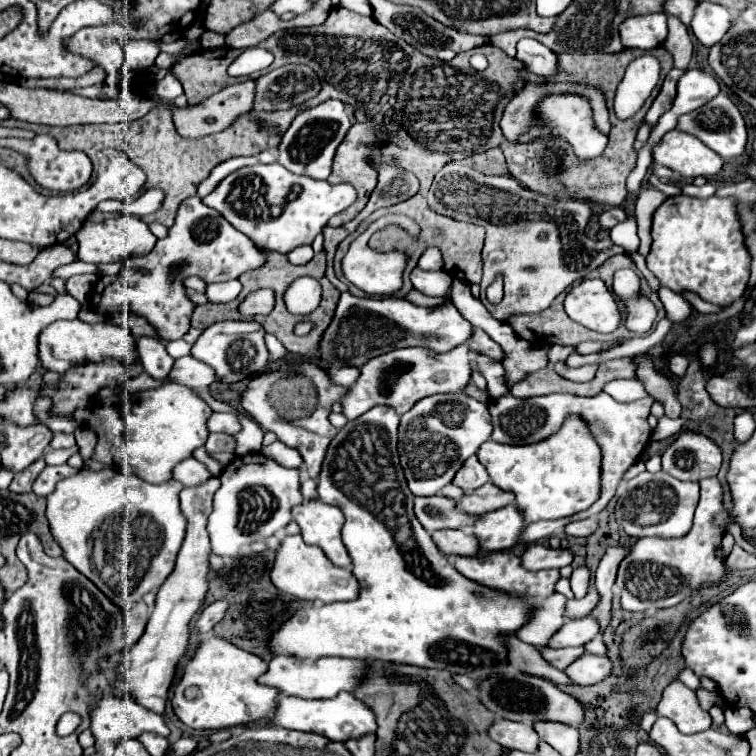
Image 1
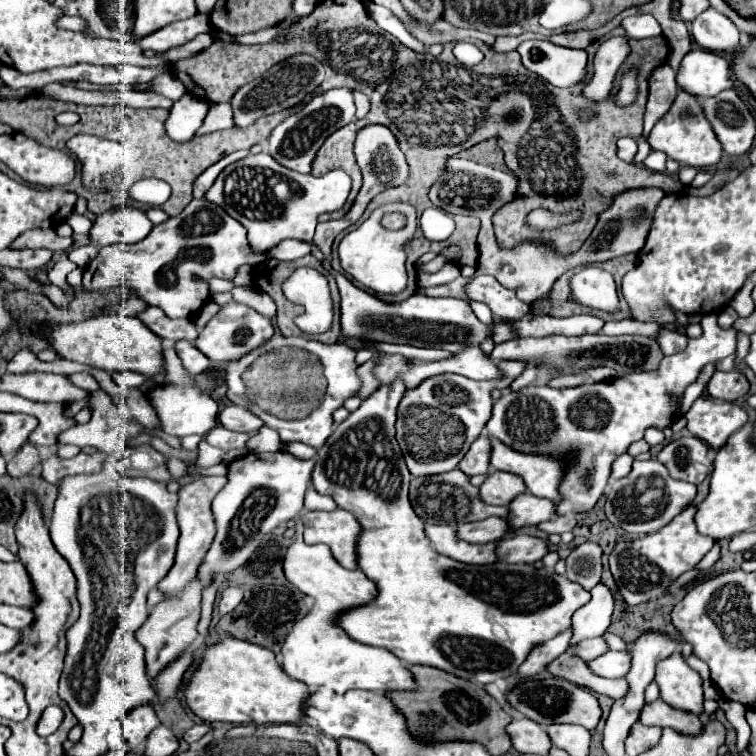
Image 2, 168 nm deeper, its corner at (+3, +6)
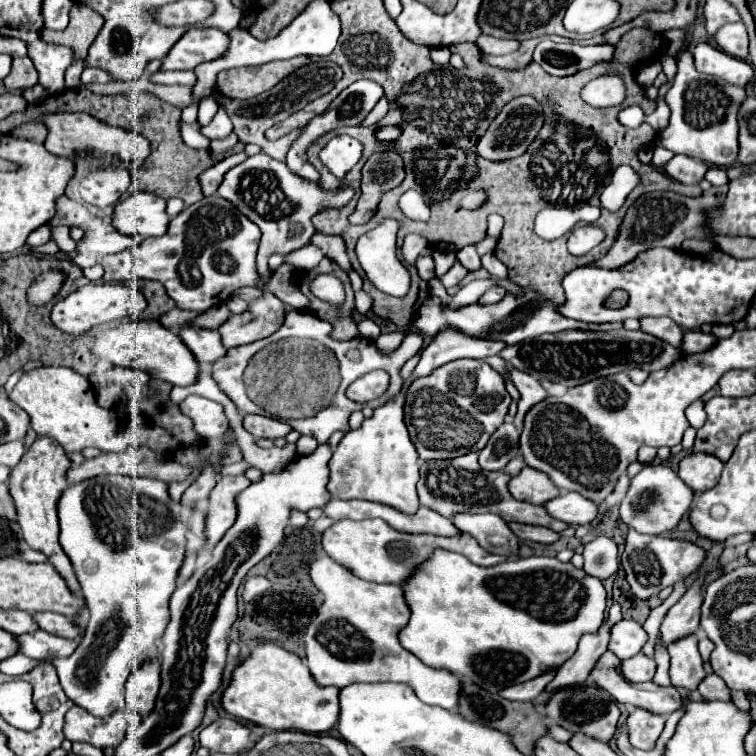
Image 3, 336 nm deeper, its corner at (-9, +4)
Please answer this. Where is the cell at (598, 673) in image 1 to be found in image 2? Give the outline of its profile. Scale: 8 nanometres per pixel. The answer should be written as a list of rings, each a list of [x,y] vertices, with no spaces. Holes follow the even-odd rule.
[[[606,651],[600,657],[588,661],[586,665],[590,667],[592,673],[596,673],[600,677],[618,679],[618,677],[624,677],[628,673],[630,659],[632,657],[626,651]]]

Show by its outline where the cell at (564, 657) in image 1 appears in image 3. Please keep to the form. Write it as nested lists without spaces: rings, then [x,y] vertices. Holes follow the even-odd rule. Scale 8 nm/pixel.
[[[622,619],[610,629],[608,649],[614,651],[620,659],[630,659],[632,655],[642,651],[646,641],[648,641],[648,633],[644,631],[642,623],[634,619]]]

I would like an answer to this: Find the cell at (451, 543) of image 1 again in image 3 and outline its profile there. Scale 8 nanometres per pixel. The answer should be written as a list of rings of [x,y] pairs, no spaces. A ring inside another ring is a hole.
[[[510,523],[512,531],[516,533],[516,537],[524,539],[524,541],[536,541],[536,543],[554,543],[558,541],[562,535],[552,531],[550,527],[538,527],[538,525],[524,525],[524,523]]]

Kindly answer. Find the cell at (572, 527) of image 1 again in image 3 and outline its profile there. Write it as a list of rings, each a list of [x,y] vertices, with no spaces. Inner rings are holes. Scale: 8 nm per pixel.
[[[466,453],[454,459],[432,459],[420,463],[420,481],[418,481],[418,497],[420,503],[438,511],[444,517],[456,515],[456,511],[464,513],[496,513],[506,523],[518,521],[528,525],[546,525],[554,531],[564,531],[566,525],[552,515],[544,507],[516,501],[508,491],[510,475],[504,471],[484,471],[478,465],[478,453]]]

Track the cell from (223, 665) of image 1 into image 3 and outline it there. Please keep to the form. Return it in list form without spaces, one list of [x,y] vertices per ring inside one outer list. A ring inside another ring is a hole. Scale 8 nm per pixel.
[[[264,643],[252,649],[250,657],[232,673],[232,683],[222,695],[222,707],[240,721],[250,721],[272,731],[304,731],[326,733],[338,721],[338,687],[322,687],[312,681],[304,661],[274,645]]]

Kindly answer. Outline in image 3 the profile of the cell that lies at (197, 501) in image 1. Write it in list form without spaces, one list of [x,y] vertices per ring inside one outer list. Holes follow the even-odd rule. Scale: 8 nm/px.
[[[224,475],[218,479],[216,487],[210,493],[210,505],[206,517],[208,543],[204,551],[210,551],[224,537],[224,533],[234,525],[238,513],[236,495],[248,485],[250,481],[244,475]]]

